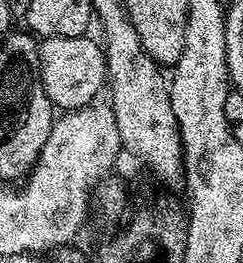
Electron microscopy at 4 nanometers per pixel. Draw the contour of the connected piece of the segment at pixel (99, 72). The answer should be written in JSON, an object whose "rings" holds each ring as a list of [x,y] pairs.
{"rings":[[[84,34],[77,38],[49,38],[39,40],[39,80],[43,83],[45,94],[52,105],[63,112],[73,112],[76,108],[83,108],[92,103],[99,91],[104,91],[107,82],[107,60],[103,57],[103,50],[98,39],[90,40],[90,35]]]}

